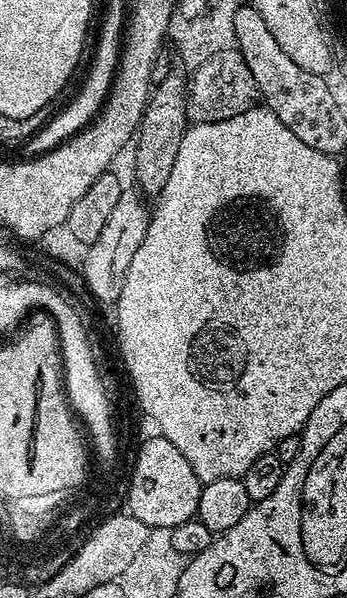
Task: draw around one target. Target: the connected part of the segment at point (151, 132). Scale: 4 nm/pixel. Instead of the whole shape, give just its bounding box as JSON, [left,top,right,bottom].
[137,69,189,196]

